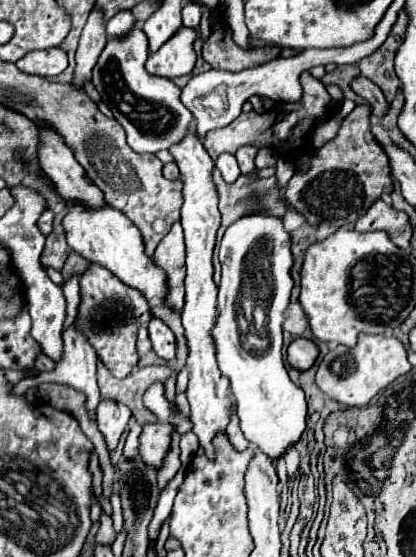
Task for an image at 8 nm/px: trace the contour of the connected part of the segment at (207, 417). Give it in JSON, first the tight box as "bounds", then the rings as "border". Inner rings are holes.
{"bounds":[170,131,232,459],"border":[[[188,131],[184,143],[178,143],[170,151],[176,159],[180,169],[180,181],[184,185],[184,205],[182,205],[182,229],[184,229],[184,243],[186,243],[186,303],[182,309],[182,325],[186,329],[188,341],[188,361],[190,367],[190,383],[188,383],[188,403],[190,403],[190,419],[194,423],[192,431],[198,437],[200,447],[214,459],[214,445],[212,439],[218,433],[226,431],[226,425],[232,417],[232,393],[226,375],[220,373],[216,361],[216,345],[212,341],[212,329],[216,325],[216,285],[212,279],[212,249],[216,241],[216,231],[220,227],[220,211],[218,211],[218,191],[216,183],[212,181],[214,161],[204,151],[200,139],[196,139],[194,131]]]}

